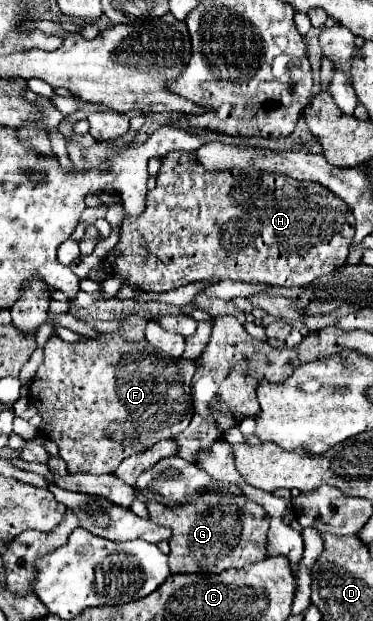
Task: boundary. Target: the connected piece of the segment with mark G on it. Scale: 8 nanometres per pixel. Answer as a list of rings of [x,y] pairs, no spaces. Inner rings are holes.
[[[206,493],[200,495],[194,503],[188,505],[162,505],[156,501],[146,503],[150,519],[160,525],[168,525],[172,529],[170,545],[170,571],[172,573],[220,573],[226,569],[242,569],[244,565],[262,561],[266,557],[266,533],[270,527],[268,513],[254,501],[250,501],[246,495],[230,495],[230,493]]]

